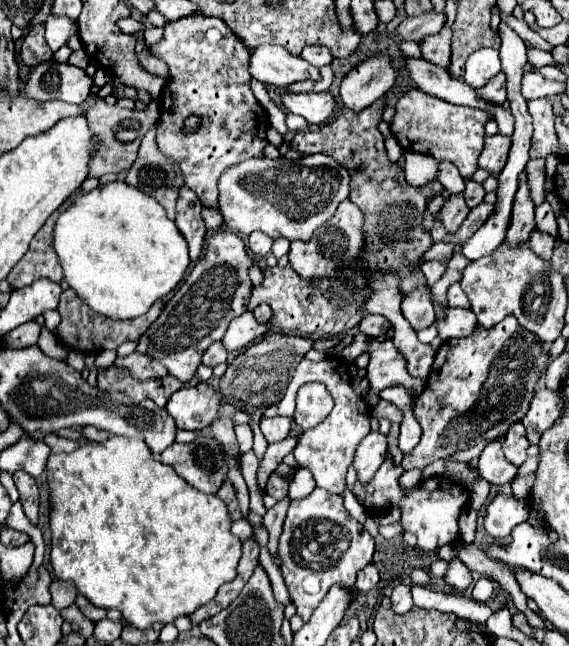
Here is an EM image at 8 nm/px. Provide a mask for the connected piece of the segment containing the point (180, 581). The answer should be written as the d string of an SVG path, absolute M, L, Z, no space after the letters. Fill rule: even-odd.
M46 434L43 440L52 448L50 458L48 458L48 466L46 466L48 488L50 488L50 530L52 530L50 562L52 562L52 570L54 570L56 578L74 582L78 592L82 596L86 596L94 606L116 608L122 612L122 616L126 618L128 624L132 624L140 630L146 630L154 622L170 624L178 616L190 616L194 610L198 610L200 606L210 602L224 582L230 582L236 576L236 566L240 560L240 540L236 536L232 536L232 532L230 532L232 520L228 516L226 504L214 494L198 492L196 488L192 488L190 484L180 480L180 476L172 468L154 460L152 452L144 444L142 436L132 436L132 438L112 436L106 442L80 444L79 441Z

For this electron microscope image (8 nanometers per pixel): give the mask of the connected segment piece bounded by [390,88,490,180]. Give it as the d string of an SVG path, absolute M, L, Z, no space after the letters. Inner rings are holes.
M414 88L398 100L396 116L390 130L404 150L430 154L440 162L450 160L460 170L462 178L470 180L472 174L478 170L478 156L484 144L484 124L488 120L490 114L484 110L456 106Z

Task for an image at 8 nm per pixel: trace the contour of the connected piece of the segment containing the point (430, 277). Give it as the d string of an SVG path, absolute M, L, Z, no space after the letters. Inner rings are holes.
M430 260L426 264L422 264L422 272L426 272L426 280L428 280L428 286L432 286L444 272L446 272L446 264L448 260Z

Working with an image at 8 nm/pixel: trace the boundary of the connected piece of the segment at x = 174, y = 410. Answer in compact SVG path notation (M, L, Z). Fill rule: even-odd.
M198 384L194 388L182 388L174 392L166 404L166 412L176 420L180 430L202 430L218 416L220 394L210 384Z

